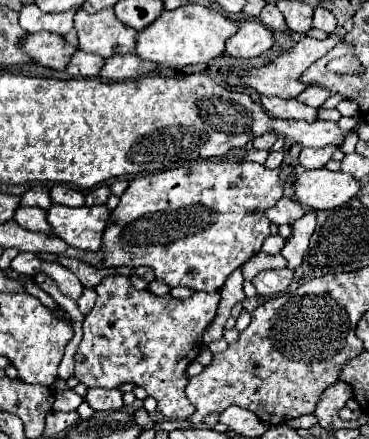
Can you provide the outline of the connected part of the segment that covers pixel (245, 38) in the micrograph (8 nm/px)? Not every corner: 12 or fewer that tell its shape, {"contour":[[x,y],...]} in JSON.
{"contour":[[239,20],[225,54],[261,56],[273,34],[257,20]]}

